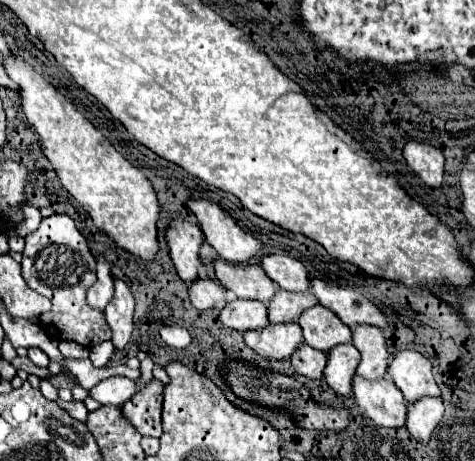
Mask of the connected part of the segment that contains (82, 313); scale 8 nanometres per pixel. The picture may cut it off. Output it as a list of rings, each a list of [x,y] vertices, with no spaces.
[[[55,213],[41,219],[39,229],[25,237],[21,267],[27,285],[51,301],[51,309],[39,317],[39,325],[47,333],[61,337],[61,341],[75,341],[83,347],[93,347],[111,339],[111,329],[103,313],[87,307],[85,291],[95,281],[95,257],[69,215]]]

